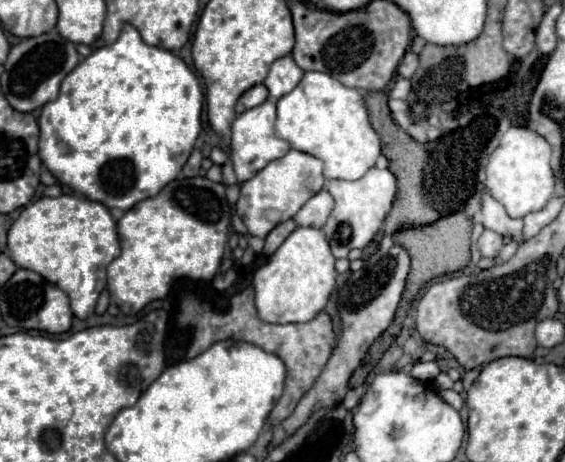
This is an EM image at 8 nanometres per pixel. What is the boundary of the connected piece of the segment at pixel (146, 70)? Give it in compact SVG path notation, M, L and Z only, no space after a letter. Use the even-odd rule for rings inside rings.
M127 23L127 25L123 25L123 31L121 31L119 39L113 45L105 45L105 47L93 51L87 59L83 59L63 79L59 97L55 101L49 101L49 103L43 105L41 117L39 117L39 129L41 129L41 135L39 135L39 157L45 163L45 167L63 185L71 187L73 191L83 193L91 201L103 203L109 209L117 207L117 209L127 211L129 207L133 207L133 203L139 203L141 199L149 199L149 195L157 195L157 191L161 191L161 187L165 187L165 183L171 183L177 177L177 173L183 169L183 165L187 163L187 159L189 159L189 155L193 151L195 139L197 139L197 135L201 131L201 109L203 109L203 89L201 89L201 83L199 83L197 75L177 55L173 55L171 51L165 51L161 47L147 45L141 39L139 31L133 25Z

